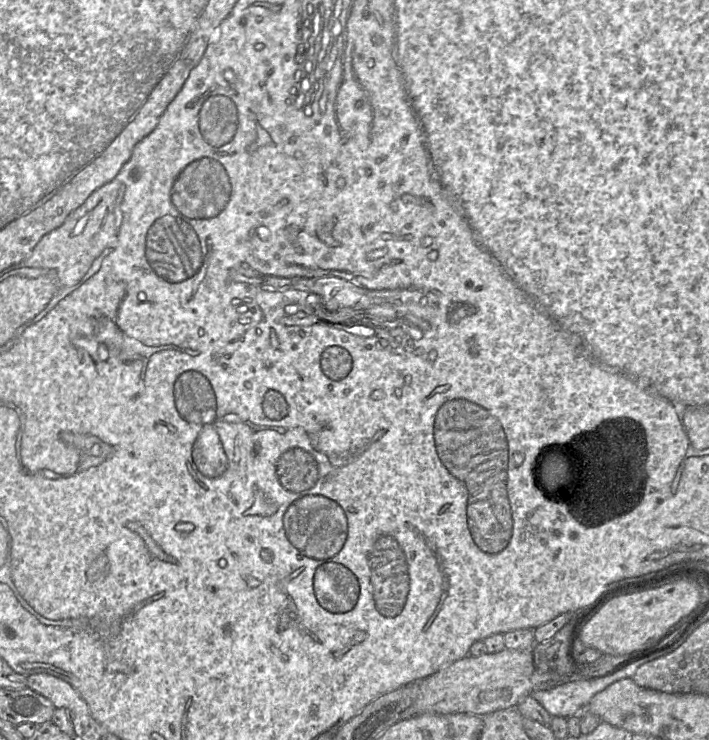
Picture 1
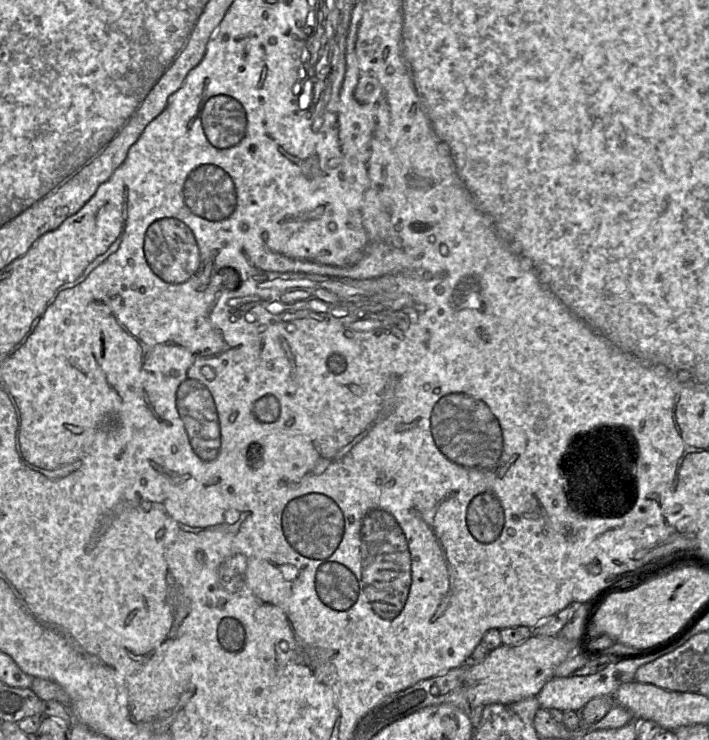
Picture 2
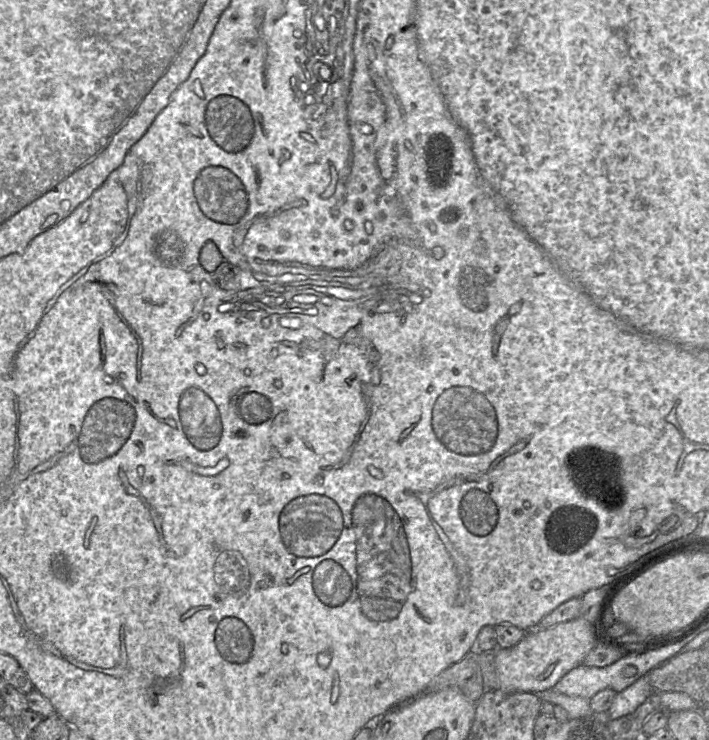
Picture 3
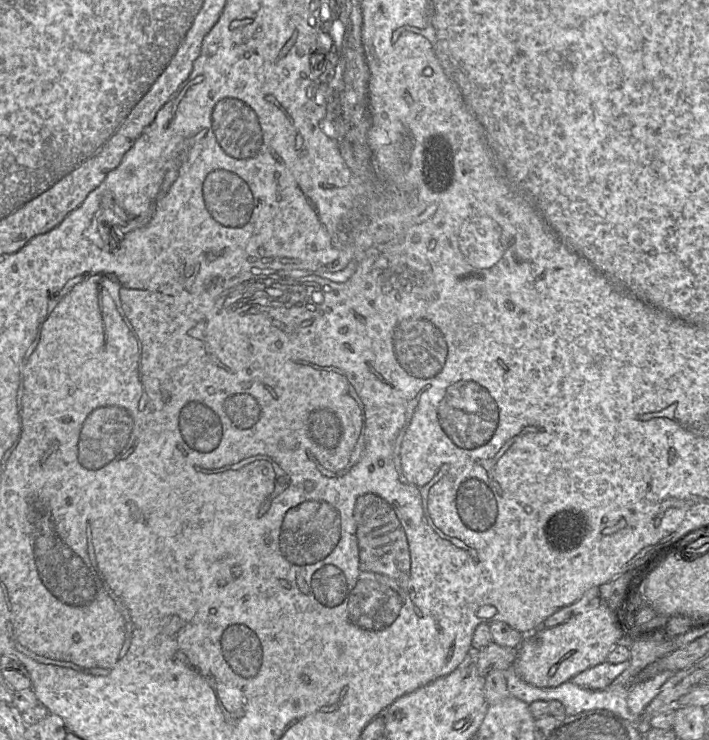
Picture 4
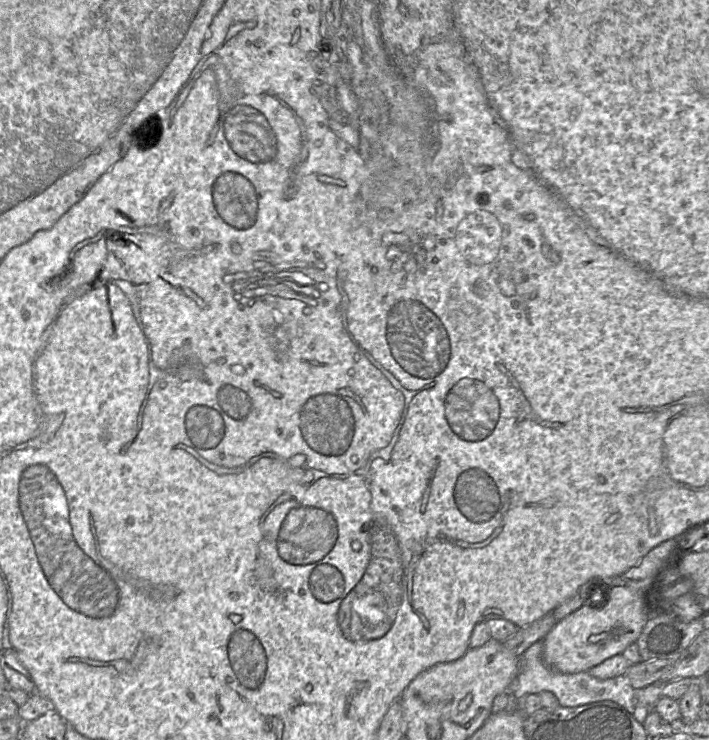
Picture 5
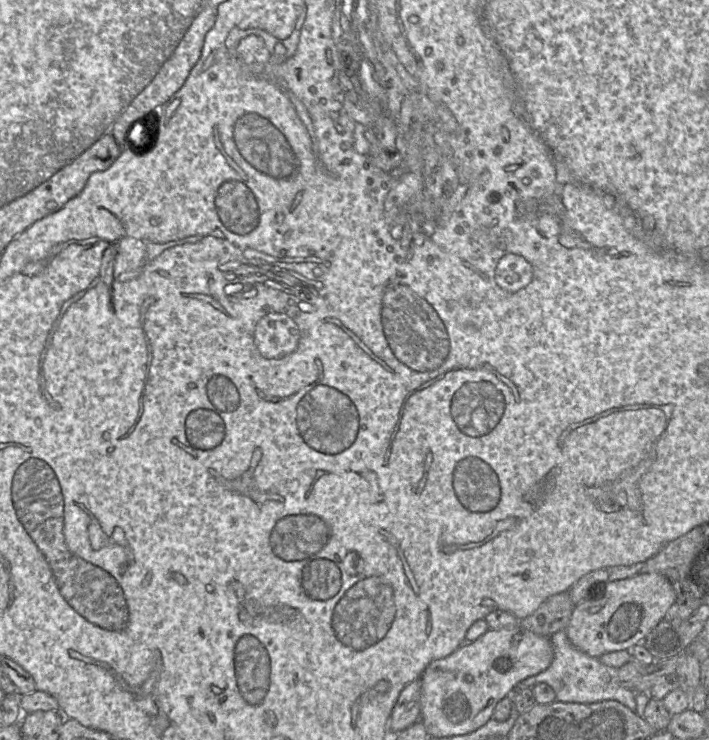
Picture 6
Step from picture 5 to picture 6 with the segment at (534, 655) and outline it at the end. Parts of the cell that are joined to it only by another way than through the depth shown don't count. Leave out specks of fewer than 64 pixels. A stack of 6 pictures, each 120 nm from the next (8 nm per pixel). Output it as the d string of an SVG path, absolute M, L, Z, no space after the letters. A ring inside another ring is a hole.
M564 630L552 634L549 638L553 647L553 660L550 666L520 681L516 689L532 688L536 684L546 683L554 690L557 701L589 704L616 700L636 713L636 693L632 689L619 685L618 668L606 666L599 661L599 658L589 656L579 650L571 643Z

